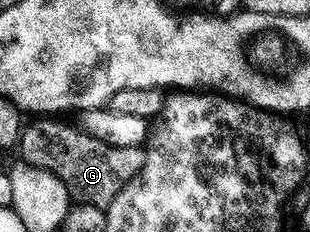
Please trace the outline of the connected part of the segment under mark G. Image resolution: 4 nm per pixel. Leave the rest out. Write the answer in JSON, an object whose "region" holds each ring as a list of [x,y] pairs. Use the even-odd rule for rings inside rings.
{"region":[[[40,116],[32,120],[29,126],[27,123],[20,131],[19,157],[31,166],[58,176],[73,203],[85,202],[91,206],[106,208],[125,184],[140,171],[144,159],[143,149],[140,146],[111,146],[102,140],[94,140],[94,136],[90,136],[77,125],[67,126],[60,121],[64,120]]]}

